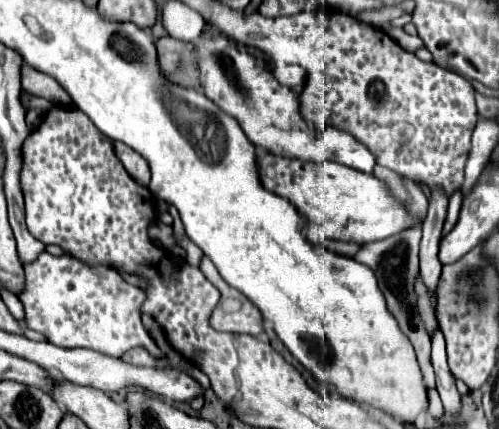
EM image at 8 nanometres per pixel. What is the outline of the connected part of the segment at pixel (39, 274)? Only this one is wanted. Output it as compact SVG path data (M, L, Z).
M45 251L37 257L35 263L25 265L25 279L27 279L27 285L25 285L25 291L19 295L19 299L25 307L27 327L43 333L53 345L59 345L65 349L85 347L109 357L123 357L129 349L145 347L151 357L155 359L165 357L141 323L141 305L145 301L145 291L139 287L131 287L129 283L123 283L123 277L119 277L115 269L109 269L103 265L87 265L85 261L79 261L71 255L53 257Z

